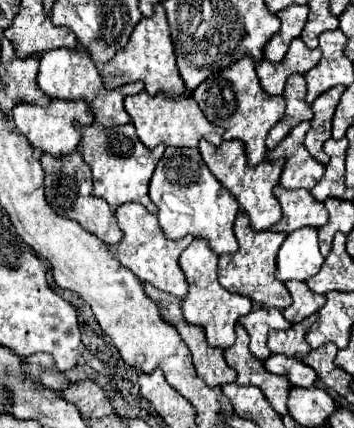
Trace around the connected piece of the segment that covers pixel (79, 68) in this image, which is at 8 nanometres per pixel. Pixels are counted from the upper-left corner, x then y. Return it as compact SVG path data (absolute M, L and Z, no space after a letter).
M56 48L50 50L46 54L42 54L40 58L40 72L38 72L38 86L44 94L48 94L52 100L86 100L90 104L90 110L96 118L96 122L100 122L102 126L110 128L110 126L118 126L118 124L128 124L130 116L124 108L124 94L136 94L144 88L142 82L134 82L130 84L130 88L126 90L108 90L104 88L98 68L92 62L92 58L88 56L88 52L84 50L68 50L68 48Z

